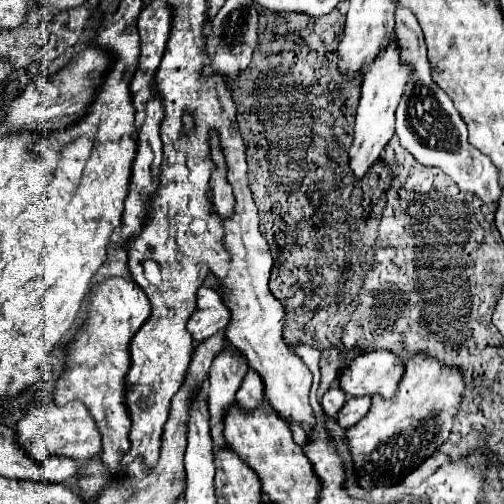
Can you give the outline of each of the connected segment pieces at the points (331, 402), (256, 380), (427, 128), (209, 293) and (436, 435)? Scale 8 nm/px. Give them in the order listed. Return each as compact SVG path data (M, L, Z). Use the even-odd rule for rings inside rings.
M331 386L321 400L321 406L323 406L323 412L327 418L333 418L341 410L343 404L345 404L345 394L339 386Z
M249 368L249 372L245 374L243 378L243 384L241 388L237 390L237 396L235 396L237 404L245 410L253 410L257 406L261 406L265 402L265 394L263 394L263 380L261 376Z
M397 4L395 8L395 30L393 38L399 46L401 62L409 62L413 68L413 78L405 84L401 102L397 106L397 136L401 146L423 166L437 166L463 190L473 190L485 202L497 202L501 194L499 170L481 150L467 142L467 124L453 106L451 98L435 84L431 76L431 66L427 58L427 48L423 42L423 32L411 10Z
M207 282L197 292L197 308L187 322L187 330L193 336L193 342L203 342L209 336L223 330L231 320L231 312L227 310L219 290L215 284Z
M421 354L407 360L397 394L389 400L377 394L371 396L367 416L345 430L345 442L353 458L359 486L365 490L393 486L429 458L451 434L463 388L465 382L455 368L445 368Z

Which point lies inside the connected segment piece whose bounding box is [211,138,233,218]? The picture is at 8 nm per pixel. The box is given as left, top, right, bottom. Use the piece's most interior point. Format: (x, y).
(222, 196)

